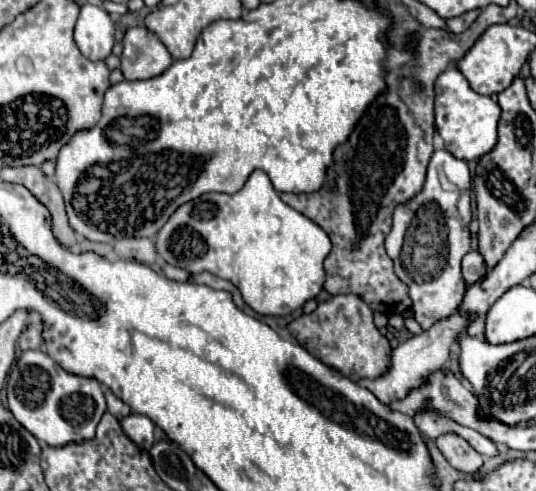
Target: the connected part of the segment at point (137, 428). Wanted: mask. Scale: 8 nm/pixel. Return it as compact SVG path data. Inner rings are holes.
M131 413L125 419L121 419L121 427L135 445L139 445L141 449L147 449L147 451L151 449L155 425L149 417L139 415L139 413Z

